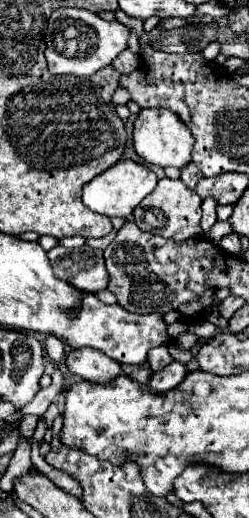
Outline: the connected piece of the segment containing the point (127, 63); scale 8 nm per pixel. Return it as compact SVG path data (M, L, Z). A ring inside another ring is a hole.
M125 49L125 53L121 53L121 57L117 57L117 61L113 61L113 67L119 71L119 73L131 73L135 71L137 67L141 65L141 59L131 53L129 49Z

